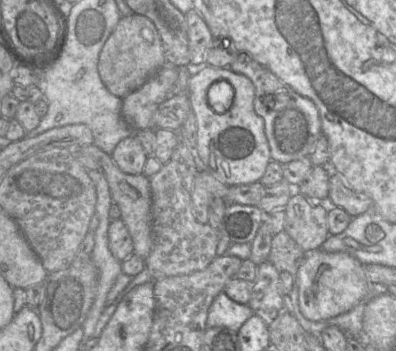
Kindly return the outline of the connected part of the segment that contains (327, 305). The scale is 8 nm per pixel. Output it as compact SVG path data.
M321 248L305 252L295 283L300 312L310 321L326 320L350 311L363 300L369 285L364 265L358 259L346 252L326 252Z

